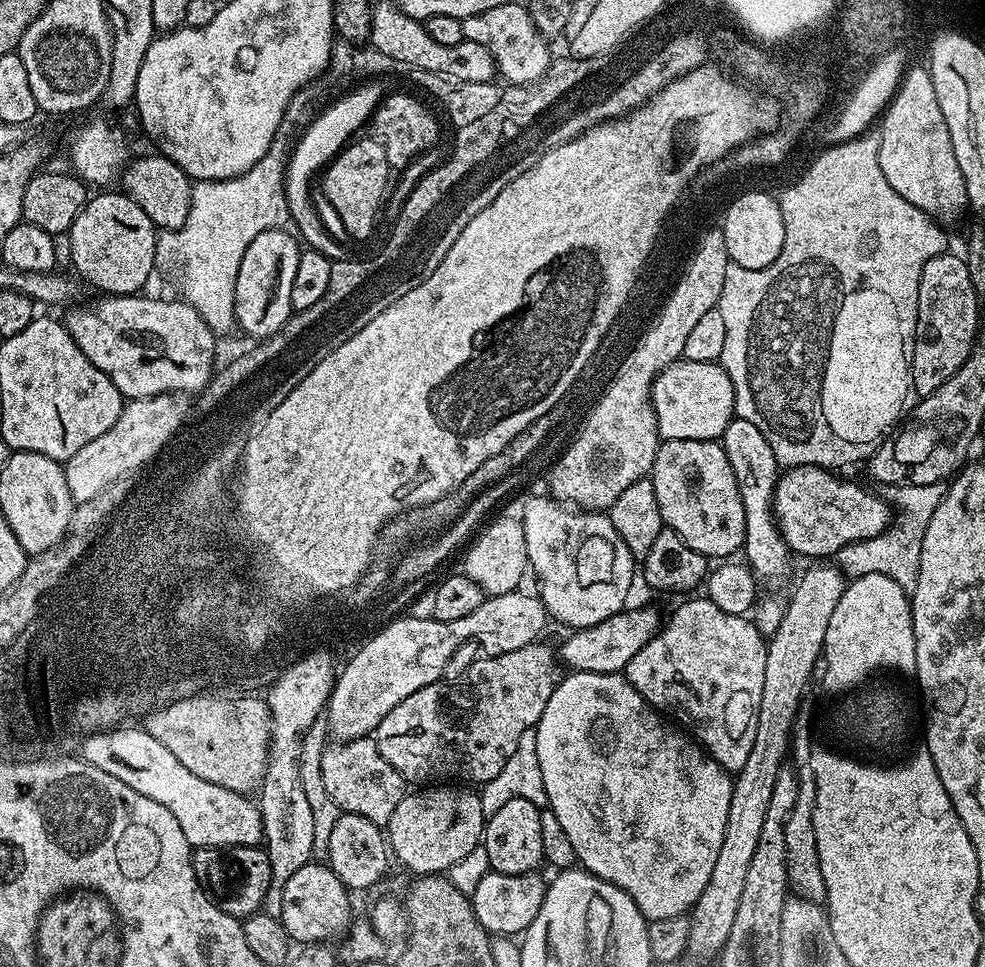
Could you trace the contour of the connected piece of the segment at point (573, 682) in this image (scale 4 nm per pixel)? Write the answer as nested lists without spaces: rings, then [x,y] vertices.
[[[572,672],[565,675],[550,694],[550,702],[546,702],[546,710],[542,710],[542,718],[535,729],[538,766],[542,766],[542,786],[546,786],[547,807],[554,818],[558,818],[562,830],[574,845],[579,867],[626,890],[647,921],[685,915],[698,902],[702,890],[706,890],[706,882],[710,882],[710,873],[714,871],[714,861],[718,858],[718,849],[722,847],[722,834],[726,834],[726,814],[730,814],[733,777],[695,739],[689,738],[648,704],[646,698],[642,698],[642,694],[638,694],[638,690],[634,690],[631,682],[619,672]]]

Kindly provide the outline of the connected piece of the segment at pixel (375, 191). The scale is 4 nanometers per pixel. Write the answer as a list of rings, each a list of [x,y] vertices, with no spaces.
[[[371,138],[353,139],[340,149],[330,163],[323,169],[324,185],[322,191],[330,205],[342,218],[345,234],[353,240],[368,240],[376,228],[376,215],[385,207],[390,191],[390,167],[386,160],[386,149]]]

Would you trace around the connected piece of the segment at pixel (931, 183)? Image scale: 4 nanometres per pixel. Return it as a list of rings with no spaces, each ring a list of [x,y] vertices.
[[[921,67],[907,69],[895,96],[883,111],[879,126],[878,166],[882,166],[886,182],[890,182],[906,202],[944,226],[969,211],[966,178],[962,178],[962,170],[958,170],[950,130],[946,130],[946,118],[942,118],[932,81]]]

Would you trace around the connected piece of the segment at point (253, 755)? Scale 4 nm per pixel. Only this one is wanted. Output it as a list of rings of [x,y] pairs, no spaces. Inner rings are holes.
[[[203,694],[194,698],[186,698],[180,702],[169,704],[162,710],[154,710],[145,715],[142,727],[150,734],[150,738],[158,738],[190,774],[198,774],[198,778],[206,778],[206,782],[214,782],[214,786],[226,786],[226,790],[252,794],[264,782],[264,771],[268,765],[268,741],[270,739],[270,721],[268,706],[263,699],[256,696],[240,696],[237,700],[219,700],[213,694]]]

